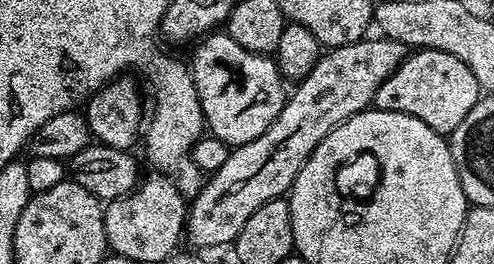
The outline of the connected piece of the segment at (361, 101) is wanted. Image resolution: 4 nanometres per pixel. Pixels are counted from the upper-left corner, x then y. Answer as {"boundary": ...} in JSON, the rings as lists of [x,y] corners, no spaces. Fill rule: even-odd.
{"boundary":[[[365,36],[360,41],[354,44],[346,44],[345,46],[333,46],[327,52],[321,53],[318,64],[314,64],[314,68],[307,76],[300,82],[295,83],[294,89],[296,90],[287,95],[282,112],[278,112],[278,116],[274,120],[274,124],[270,124],[270,128],[266,128],[266,132],[262,132],[262,136],[258,136],[254,140],[250,140],[246,144],[235,147],[229,153],[226,164],[222,164],[222,168],[218,168],[211,176],[207,179],[208,183],[201,188],[196,194],[196,199],[191,199],[190,205],[186,210],[186,238],[193,242],[196,246],[224,246],[227,244],[235,243],[238,232],[242,232],[242,224],[246,224],[246,220],[250,220],[250,216],[254,212],[258,212],[258,208],[262,208],[262,204],[266,204],[270,200],[275,198],[284,198],[285,195],[291,191],[292,182],[298,176],[298,172],[302,168],[302,164],[306,164],[306,160],[310,156],[310,152],[314,152],[314,148],[333,130],[338,124],[342,124],[350,116],[362,113],[363,110],[369,109],[375,103],[376,93],[378,88],[382,84],[382,80],[386,80],[390,75],[404,63],[406,57],[406,48],[400,42],[395,42],[389,38],[383,36]]]}

